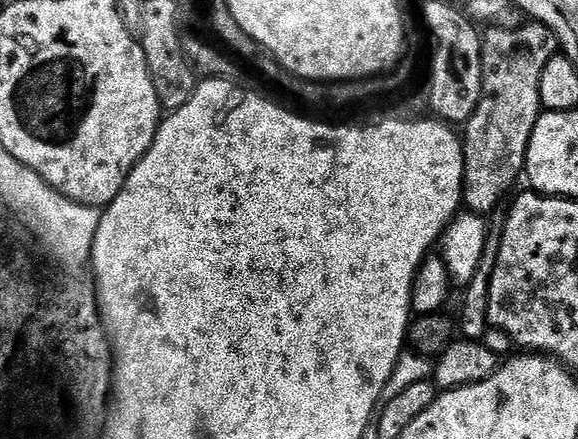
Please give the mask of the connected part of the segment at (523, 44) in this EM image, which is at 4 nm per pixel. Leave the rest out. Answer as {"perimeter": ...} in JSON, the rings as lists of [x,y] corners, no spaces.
{"perimeter":[[[524,20],[524,25],[515,25],[512,29],[506,29],[508,26],[503,23],[496,24],[488,33],[482,34],[483,54],[481,55],[481,67],[483,68],[483,94],[477,103],[477,111],[473,111],[473,115],[467,121],[466,125],[461,129],[461,140],[463,143],[463,205],[472,213],[480,215],[491,215],[491,212],[499,205],[499,200],[510,191],[515,185],[518,177],[522,178],[525,173],[527,163],[527,148],[529,147],[529,139],[533,135],[533,127],[537,123],[541,112],[539,104],[539,79],[541,71],[545,69],[545,63],[553,56],[553,49],[547,46],[547,40],[550,42],[553,35],[547,30],[546,24],[542,21]]]}

